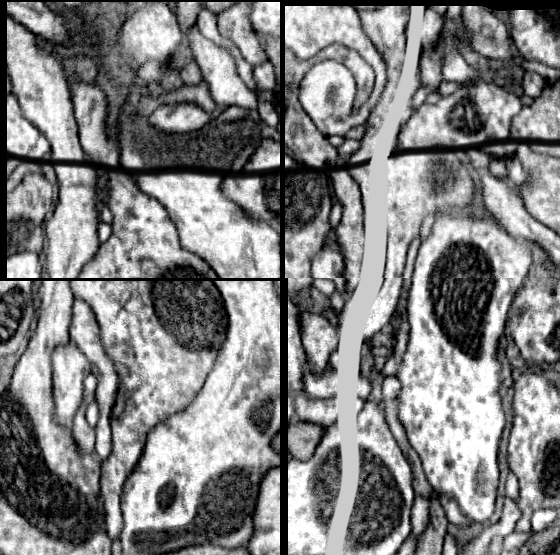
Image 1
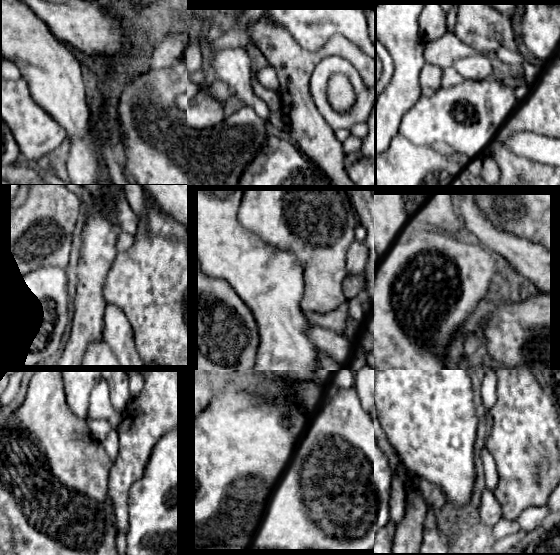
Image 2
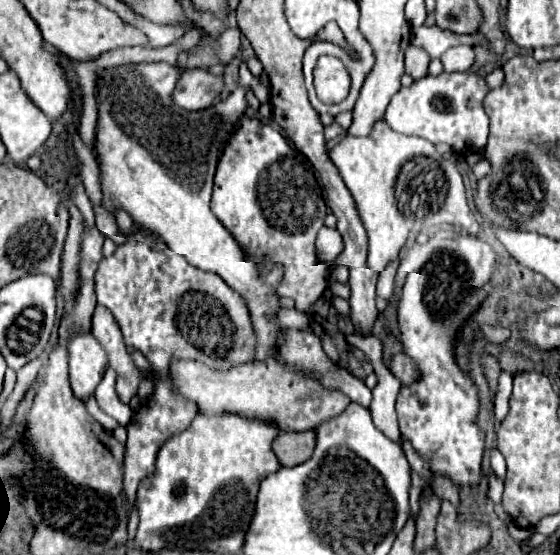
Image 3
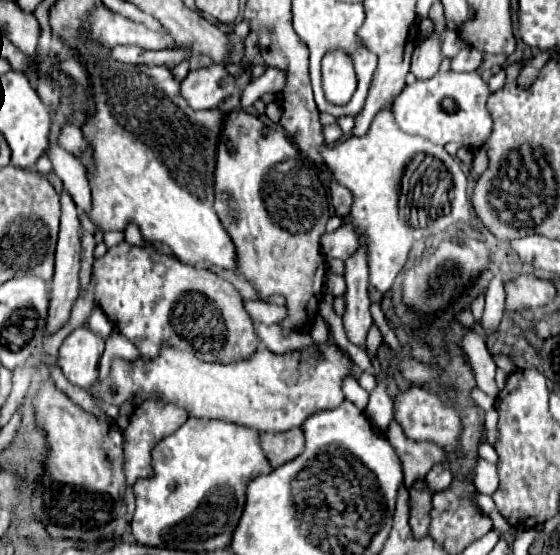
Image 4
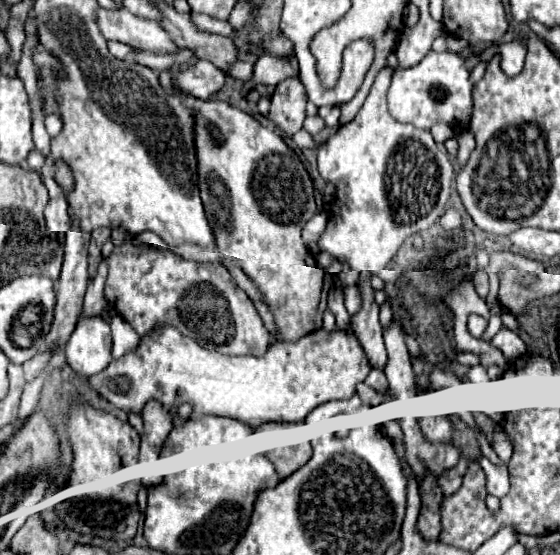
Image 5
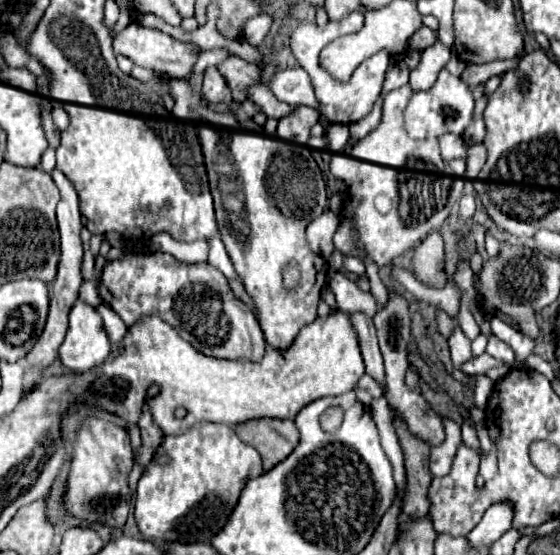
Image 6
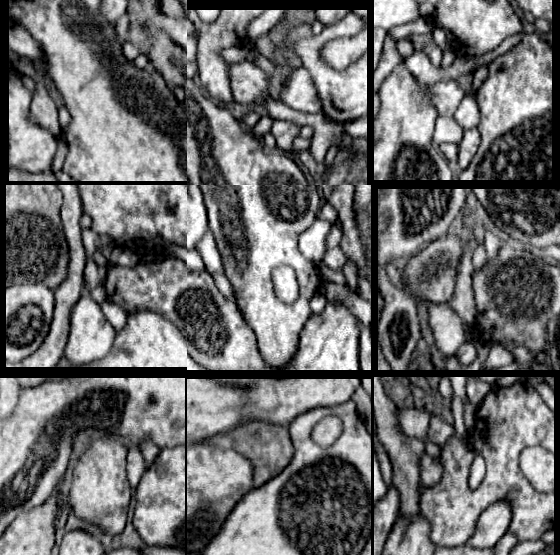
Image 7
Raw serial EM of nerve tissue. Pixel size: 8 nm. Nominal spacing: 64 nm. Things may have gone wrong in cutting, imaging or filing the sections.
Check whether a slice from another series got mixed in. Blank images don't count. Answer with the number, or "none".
none

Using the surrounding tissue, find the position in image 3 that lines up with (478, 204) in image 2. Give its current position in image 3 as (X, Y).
(490, 198)

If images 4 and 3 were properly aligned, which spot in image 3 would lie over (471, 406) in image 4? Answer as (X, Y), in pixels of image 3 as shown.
(477, 407)

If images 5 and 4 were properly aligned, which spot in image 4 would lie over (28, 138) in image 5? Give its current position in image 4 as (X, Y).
(39, 144)

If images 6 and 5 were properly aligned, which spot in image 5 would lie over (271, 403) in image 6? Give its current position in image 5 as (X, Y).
(278, 401)

